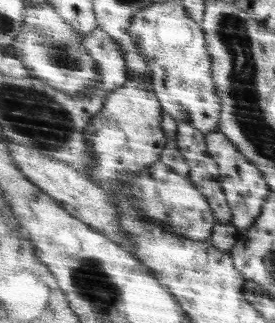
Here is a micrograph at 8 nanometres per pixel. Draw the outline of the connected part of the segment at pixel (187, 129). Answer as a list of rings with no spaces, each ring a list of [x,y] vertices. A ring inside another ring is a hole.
[[[179,122],[177,142],[191,165],[188,177],[210,197],[218,223],[232,223],[234,215],[226,197],[221,169],[210,155],[206,134],[191,123]]]

